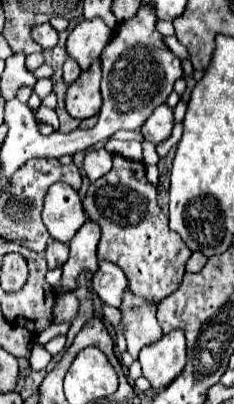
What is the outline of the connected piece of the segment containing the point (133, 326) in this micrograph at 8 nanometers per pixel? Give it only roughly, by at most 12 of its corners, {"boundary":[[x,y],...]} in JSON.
{"boundary":[[135,294],[121,304],[127,350],[139,350],[163,336],[149,306]]}

